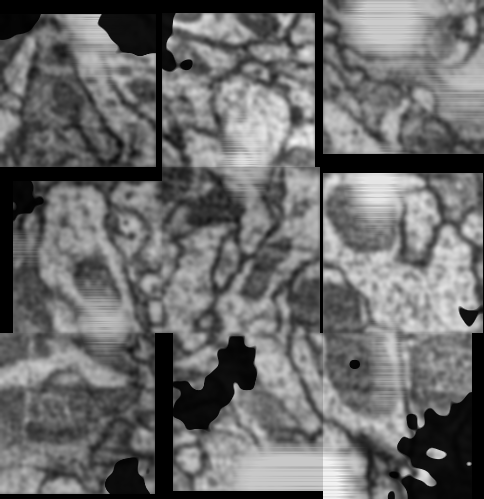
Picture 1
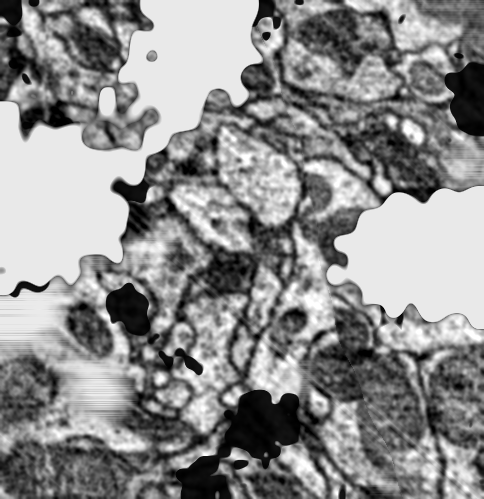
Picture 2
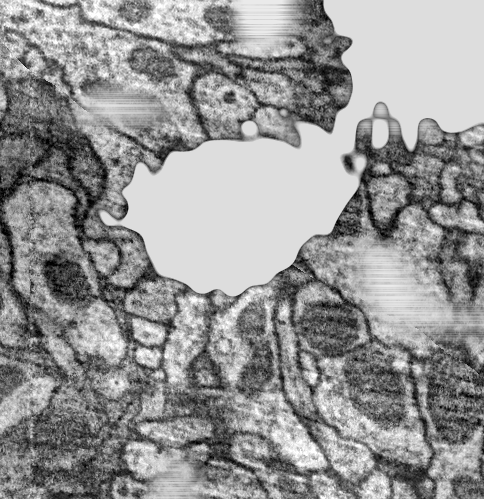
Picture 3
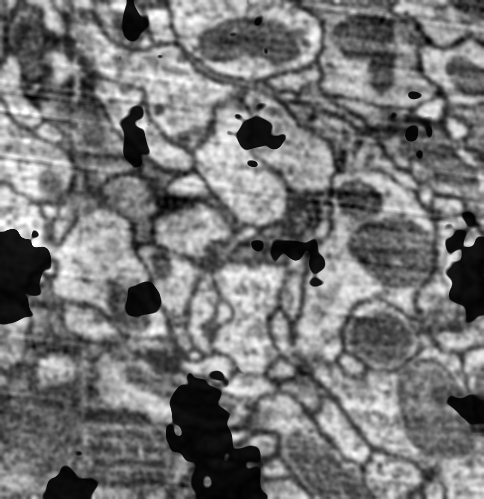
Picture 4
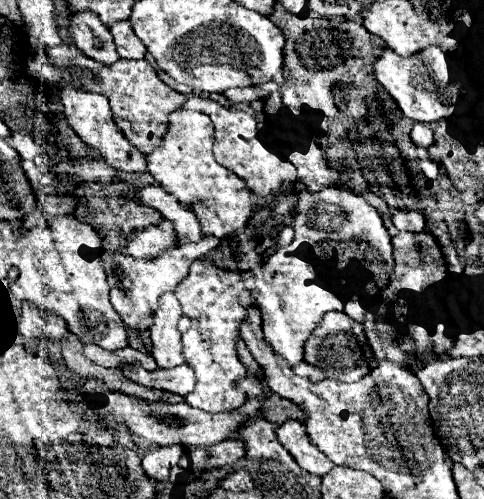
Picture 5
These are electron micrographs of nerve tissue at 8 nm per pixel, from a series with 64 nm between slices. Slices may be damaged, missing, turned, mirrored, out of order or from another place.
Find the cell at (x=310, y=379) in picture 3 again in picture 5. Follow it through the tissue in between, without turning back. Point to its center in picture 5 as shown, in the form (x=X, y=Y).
(x=312, y=373)

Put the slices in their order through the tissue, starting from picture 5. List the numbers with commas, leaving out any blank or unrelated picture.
5, 4, 2, 1, 3

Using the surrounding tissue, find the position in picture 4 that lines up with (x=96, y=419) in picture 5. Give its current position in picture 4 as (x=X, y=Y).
(x=138, y=411)

